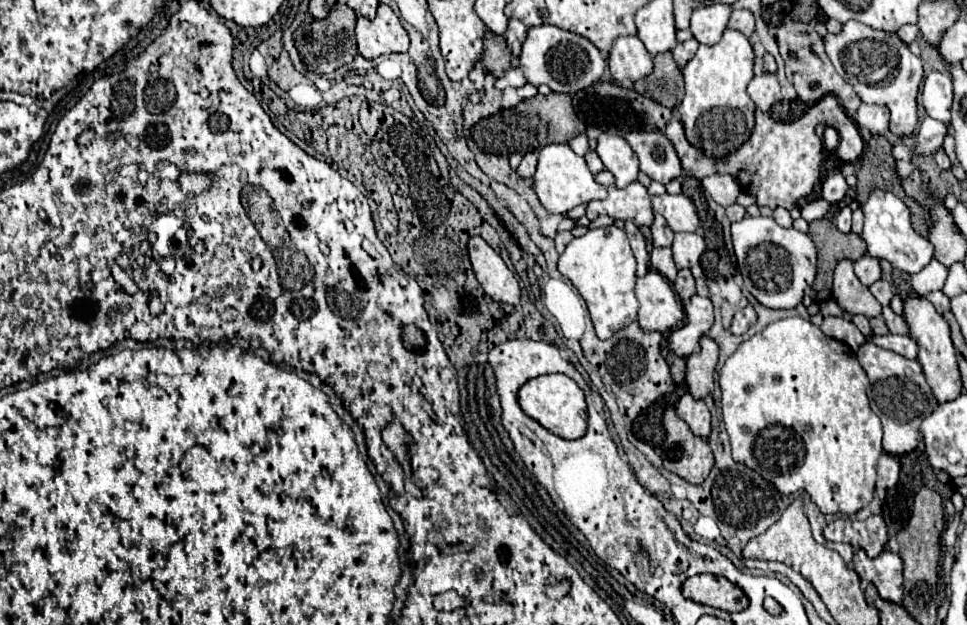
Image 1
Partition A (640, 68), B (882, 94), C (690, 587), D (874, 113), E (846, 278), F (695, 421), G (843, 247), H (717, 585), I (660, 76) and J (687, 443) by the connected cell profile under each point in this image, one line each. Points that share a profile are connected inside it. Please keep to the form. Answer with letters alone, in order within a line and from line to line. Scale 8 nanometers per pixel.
A
B
C H
D
E
F
G
I
J

